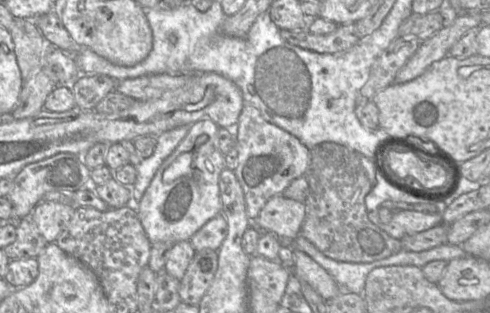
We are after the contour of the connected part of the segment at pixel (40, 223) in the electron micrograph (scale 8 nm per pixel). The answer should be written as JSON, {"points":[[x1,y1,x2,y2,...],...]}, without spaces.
{"points":[[41,201,30,218,48,243,55,243,71,220,75,208,57,202]]}

